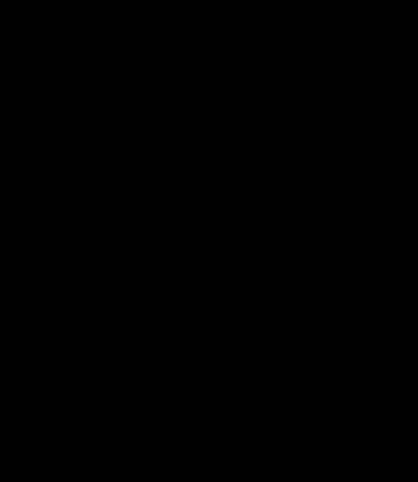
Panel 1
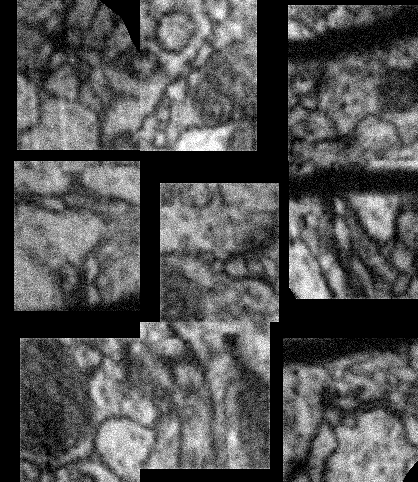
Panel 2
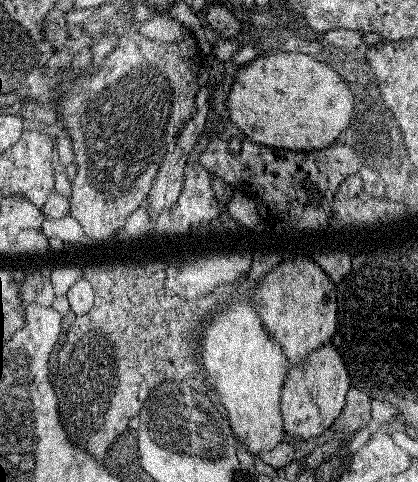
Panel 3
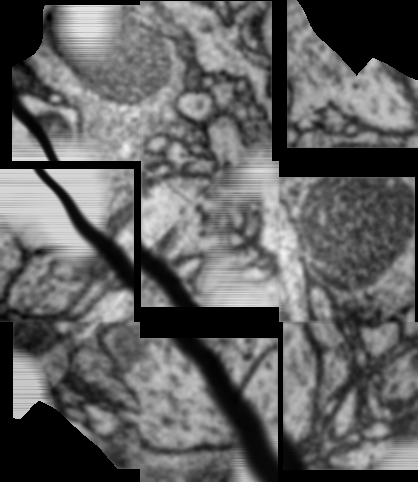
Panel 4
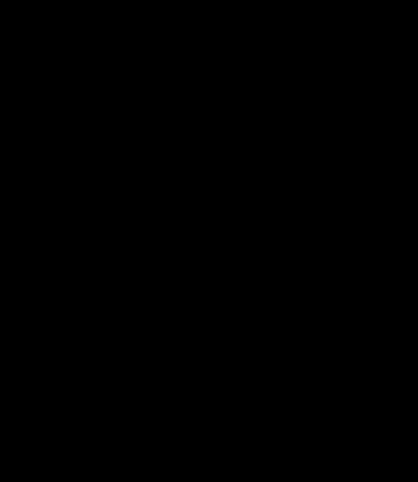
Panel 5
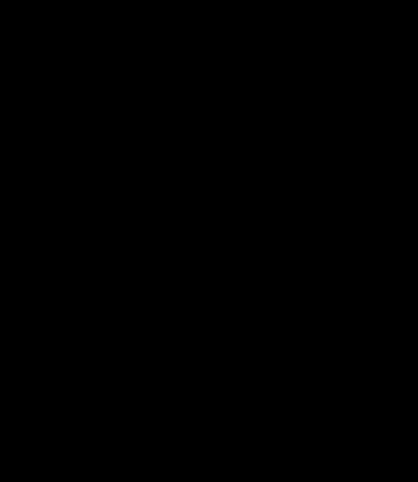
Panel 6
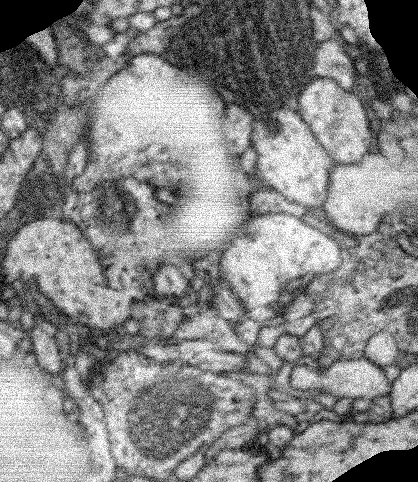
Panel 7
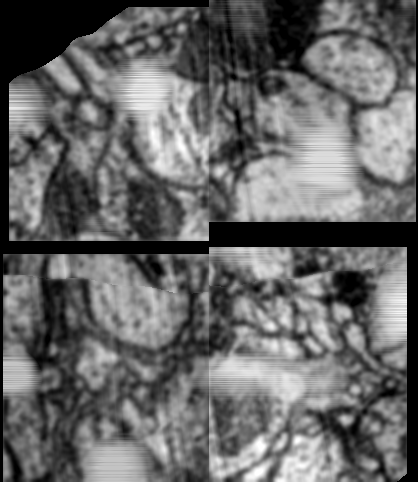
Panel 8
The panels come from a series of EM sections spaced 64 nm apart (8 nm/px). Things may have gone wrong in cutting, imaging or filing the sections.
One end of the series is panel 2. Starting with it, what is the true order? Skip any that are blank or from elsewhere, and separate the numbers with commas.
2, 8, 7, 3, 4

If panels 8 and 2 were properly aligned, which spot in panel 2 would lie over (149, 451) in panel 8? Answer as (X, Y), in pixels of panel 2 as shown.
(323, 142)

